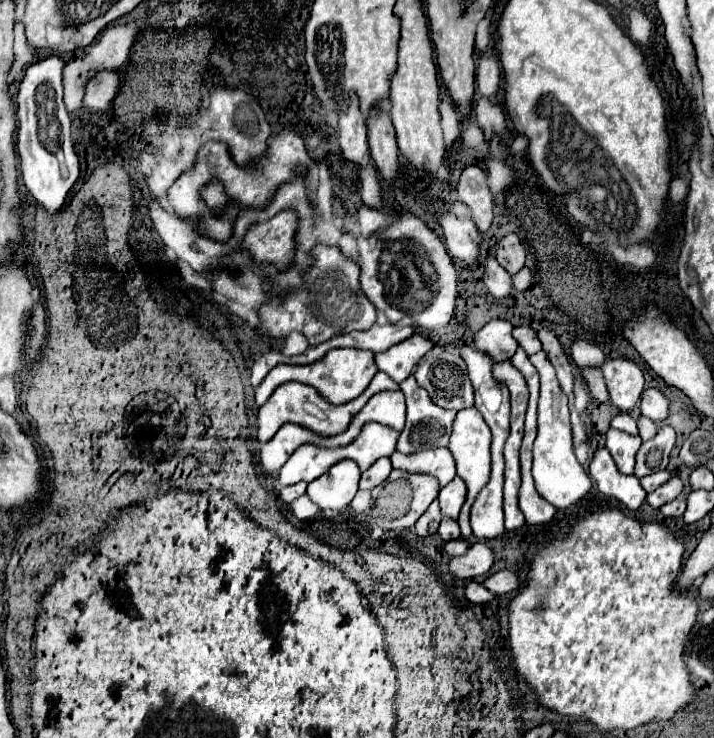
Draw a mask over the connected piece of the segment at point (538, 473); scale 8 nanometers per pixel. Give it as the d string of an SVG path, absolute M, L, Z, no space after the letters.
M535 353L529 357L529 361L535 365L539 377L541 377L541 395L539 395L539 433L533 445L533 479L537 491L557 509L565 509L579 499L583 499L591 489L591 479L577 461L573 453L571 443L571 425L569 425L569 407L567 397L559 387L557 375L553 365L549 365L549 359L545 353Z

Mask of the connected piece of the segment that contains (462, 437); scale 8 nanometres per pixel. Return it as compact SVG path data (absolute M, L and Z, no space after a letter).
M475 407L471 409L463 409L457 413L455 421L453 421L453 433L451 433L451 439L449 439L449 451L453 453L455 457L455 463L457 463L457 475L465 481L467 485L467 499L461 507L461 513L459 513L459 527L461 527L461 537L467 539L471 535L471 525L469 525L469 509L477 497L477 493L487 485L489 481L489 469L491 469L491 455L489 455L489 445L491 445L491 433L489 433L489 427L485 425L481 413L477 413Z

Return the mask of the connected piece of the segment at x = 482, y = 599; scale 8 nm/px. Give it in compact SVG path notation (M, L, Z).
M469 583L465 587L465 599L471 603L487 603L493 599L493 593L489 593L481 583Z

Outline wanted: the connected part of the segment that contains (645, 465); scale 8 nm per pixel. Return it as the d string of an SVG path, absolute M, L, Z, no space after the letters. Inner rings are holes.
M669 425L659 427L657 435L653 439L645 441L639 447L635 475L637 477L645 477L647 473L665 469L673 445L675 445L675 431L673 431L673 427L669 427Z

